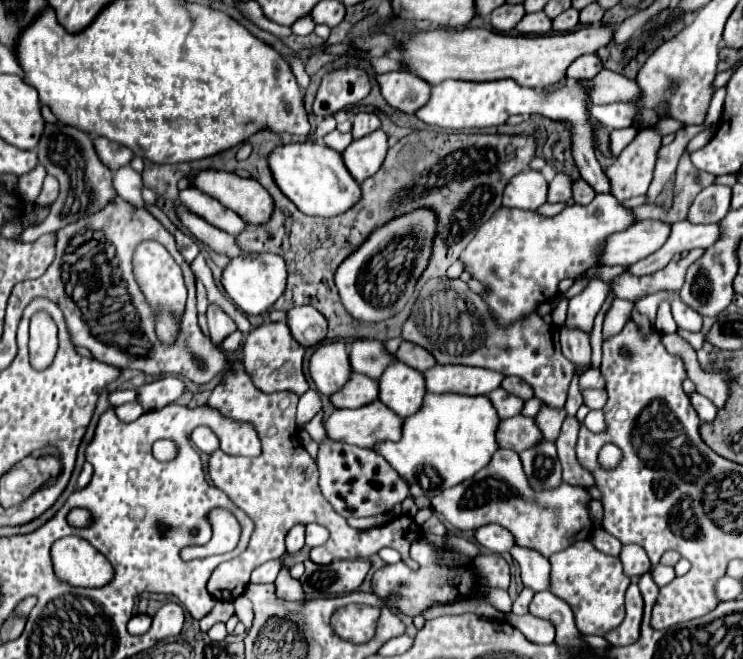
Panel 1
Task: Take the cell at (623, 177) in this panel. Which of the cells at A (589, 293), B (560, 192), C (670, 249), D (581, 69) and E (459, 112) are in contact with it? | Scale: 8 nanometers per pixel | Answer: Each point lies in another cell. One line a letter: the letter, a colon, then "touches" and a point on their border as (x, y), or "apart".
A: apart
B: apart
C: apart
D: apart
E: touches (609, 180)

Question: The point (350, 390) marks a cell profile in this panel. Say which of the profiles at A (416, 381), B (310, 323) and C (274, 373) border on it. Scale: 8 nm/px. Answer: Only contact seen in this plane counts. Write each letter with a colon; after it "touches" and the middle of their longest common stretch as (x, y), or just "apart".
A: touches (378, 389)
B: apart
C: apart

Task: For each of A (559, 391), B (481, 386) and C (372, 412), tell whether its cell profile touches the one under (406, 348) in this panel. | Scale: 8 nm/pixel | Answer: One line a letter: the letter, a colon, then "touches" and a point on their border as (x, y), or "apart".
A: touches (424, 348)
B: touches (431, 368)
C: apart

